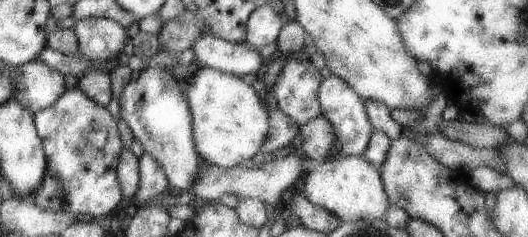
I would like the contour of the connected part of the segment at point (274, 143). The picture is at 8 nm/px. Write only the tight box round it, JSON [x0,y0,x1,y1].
[260,108,298,156]

